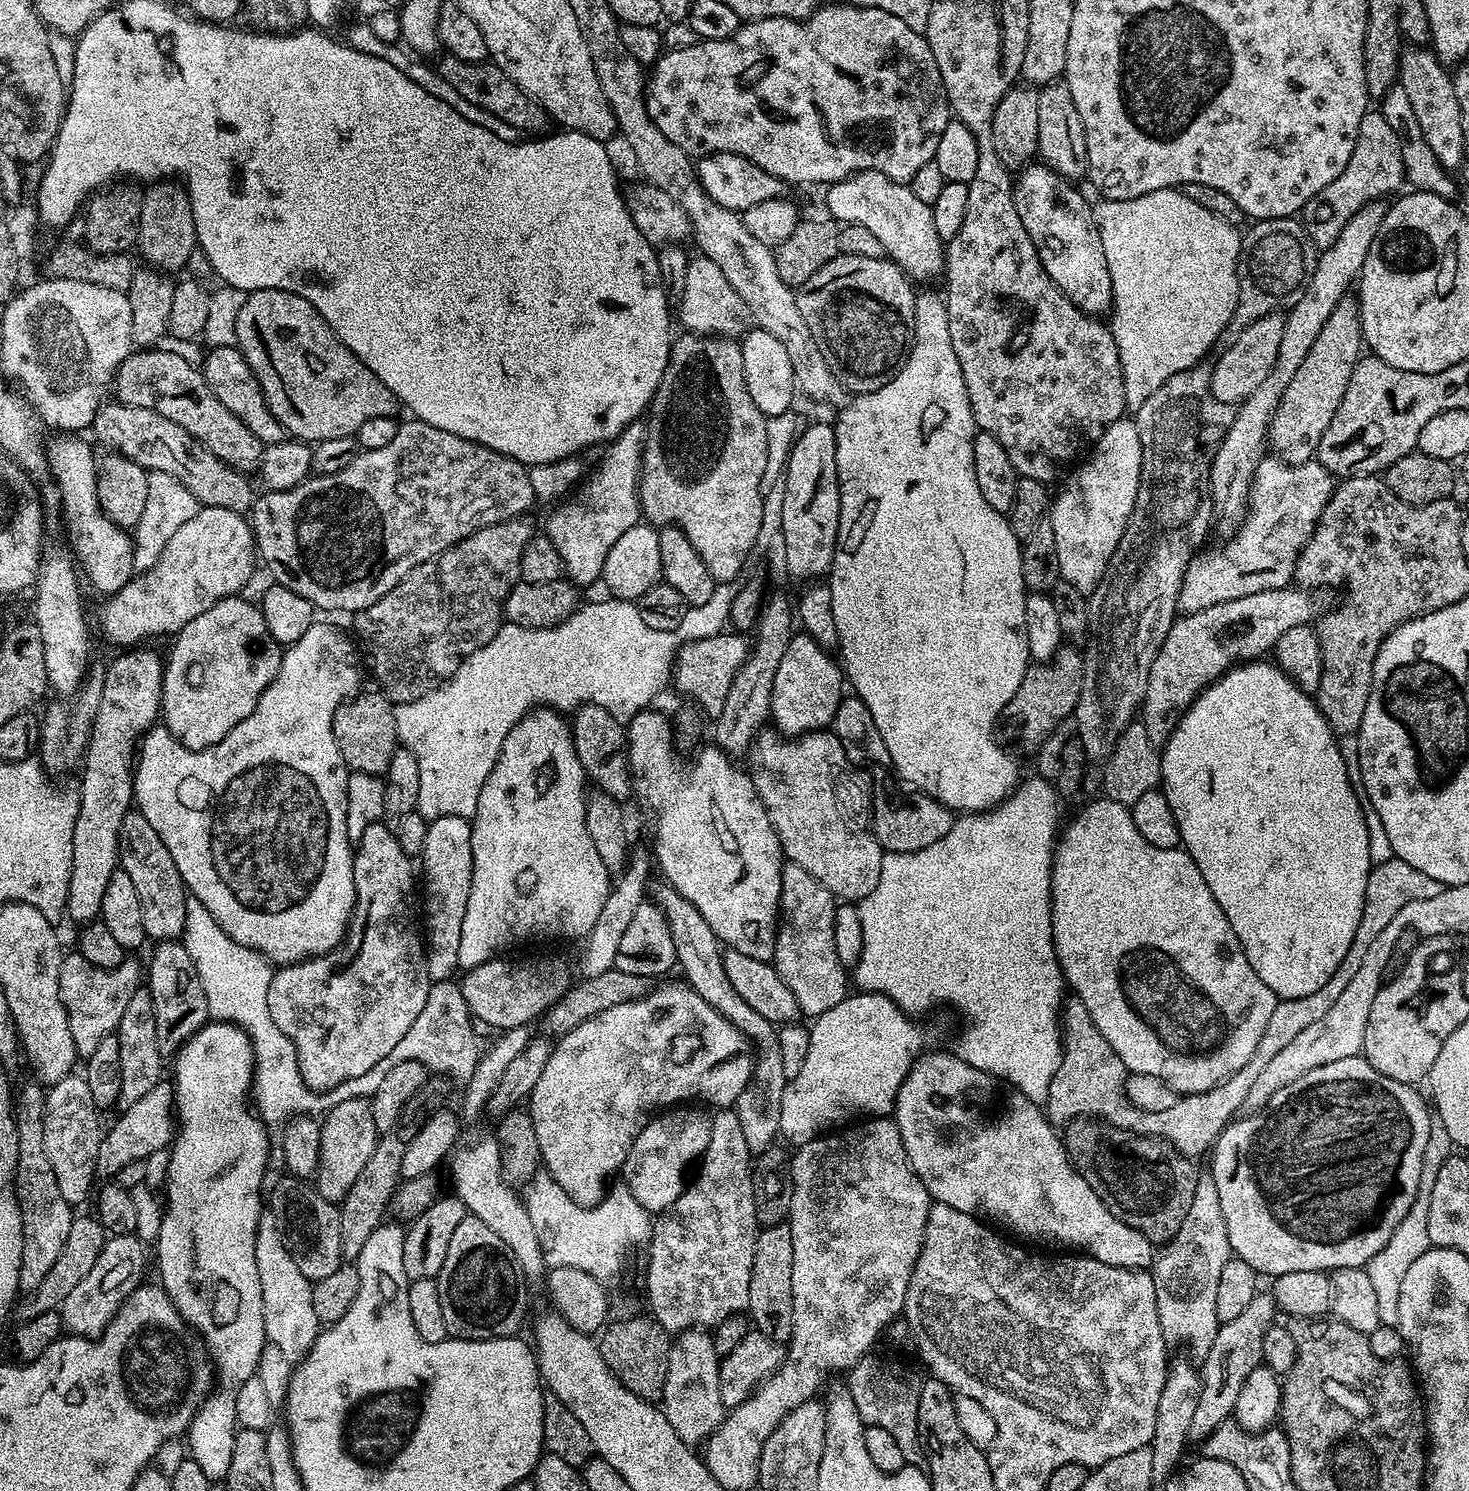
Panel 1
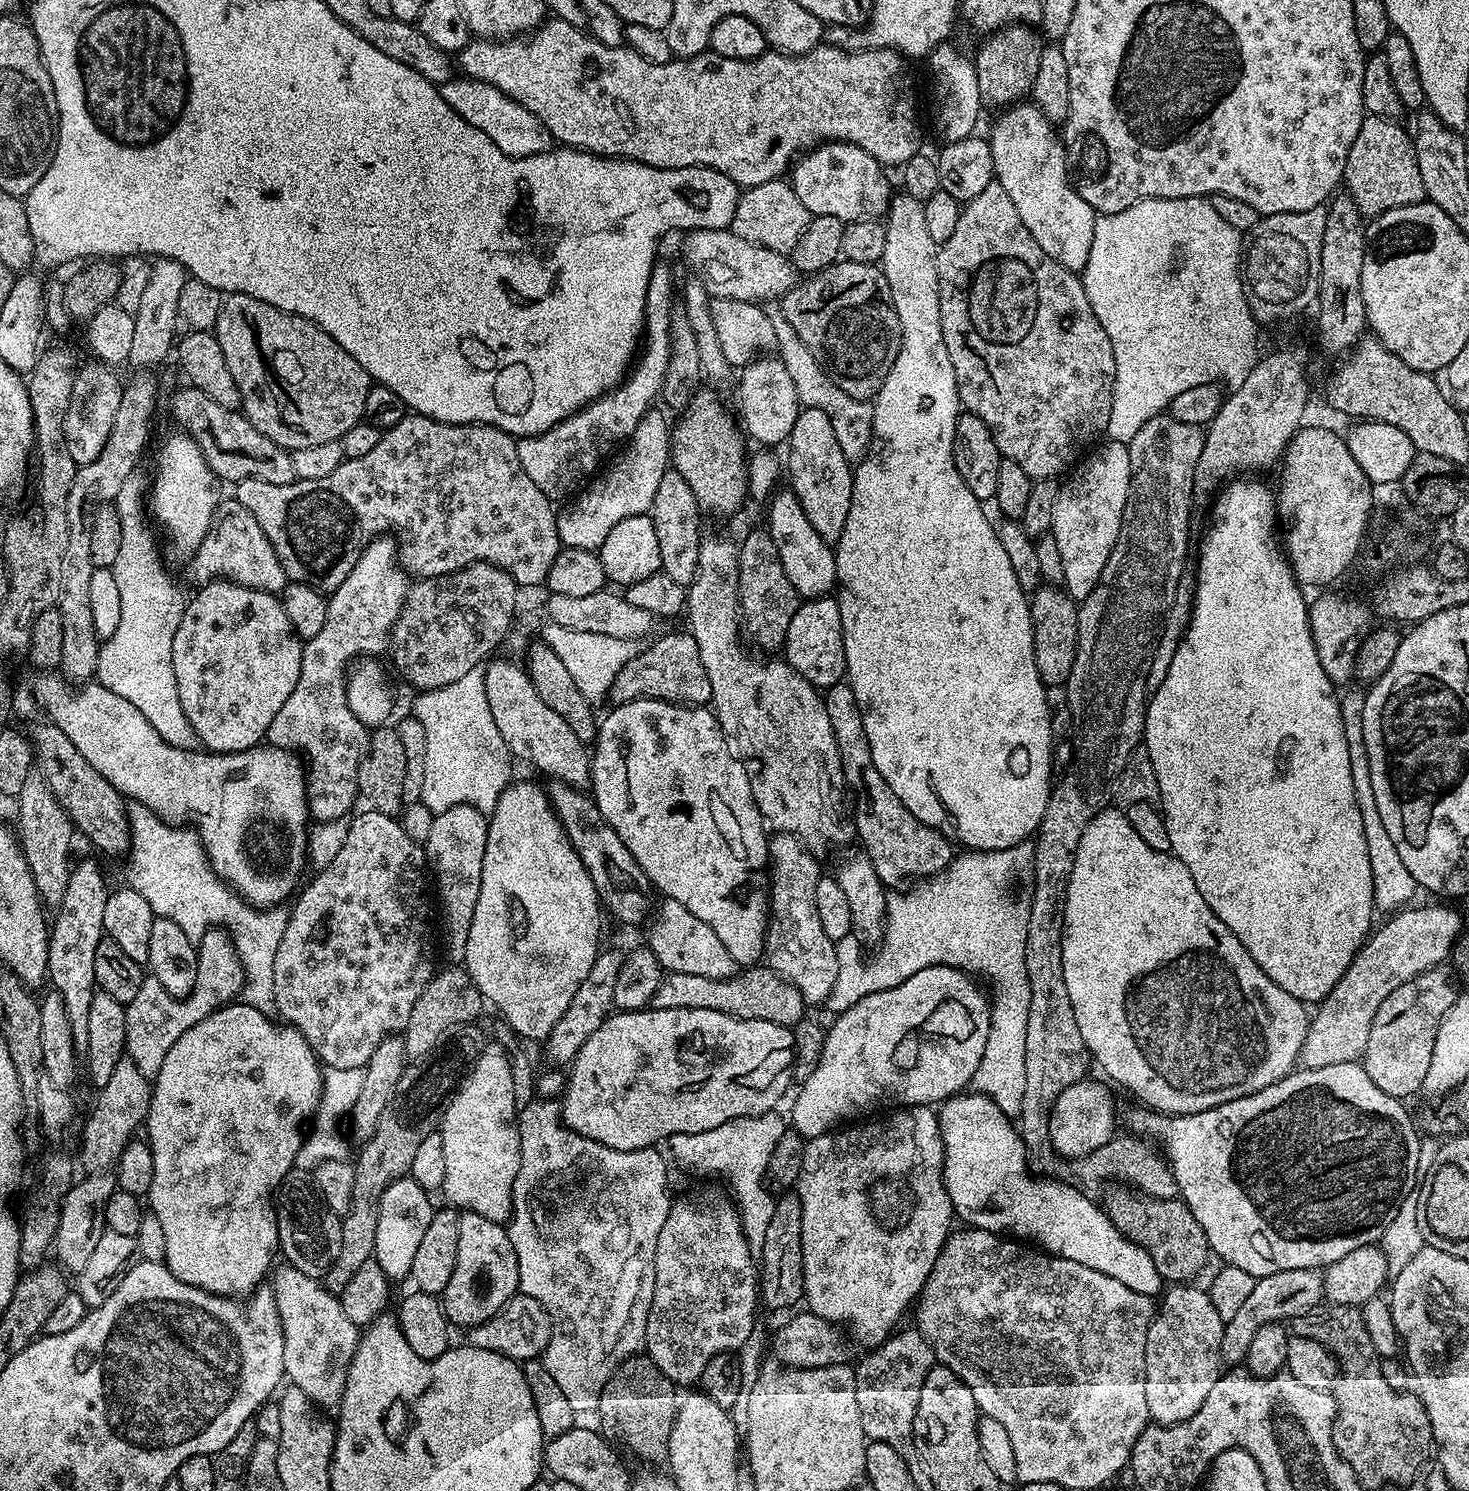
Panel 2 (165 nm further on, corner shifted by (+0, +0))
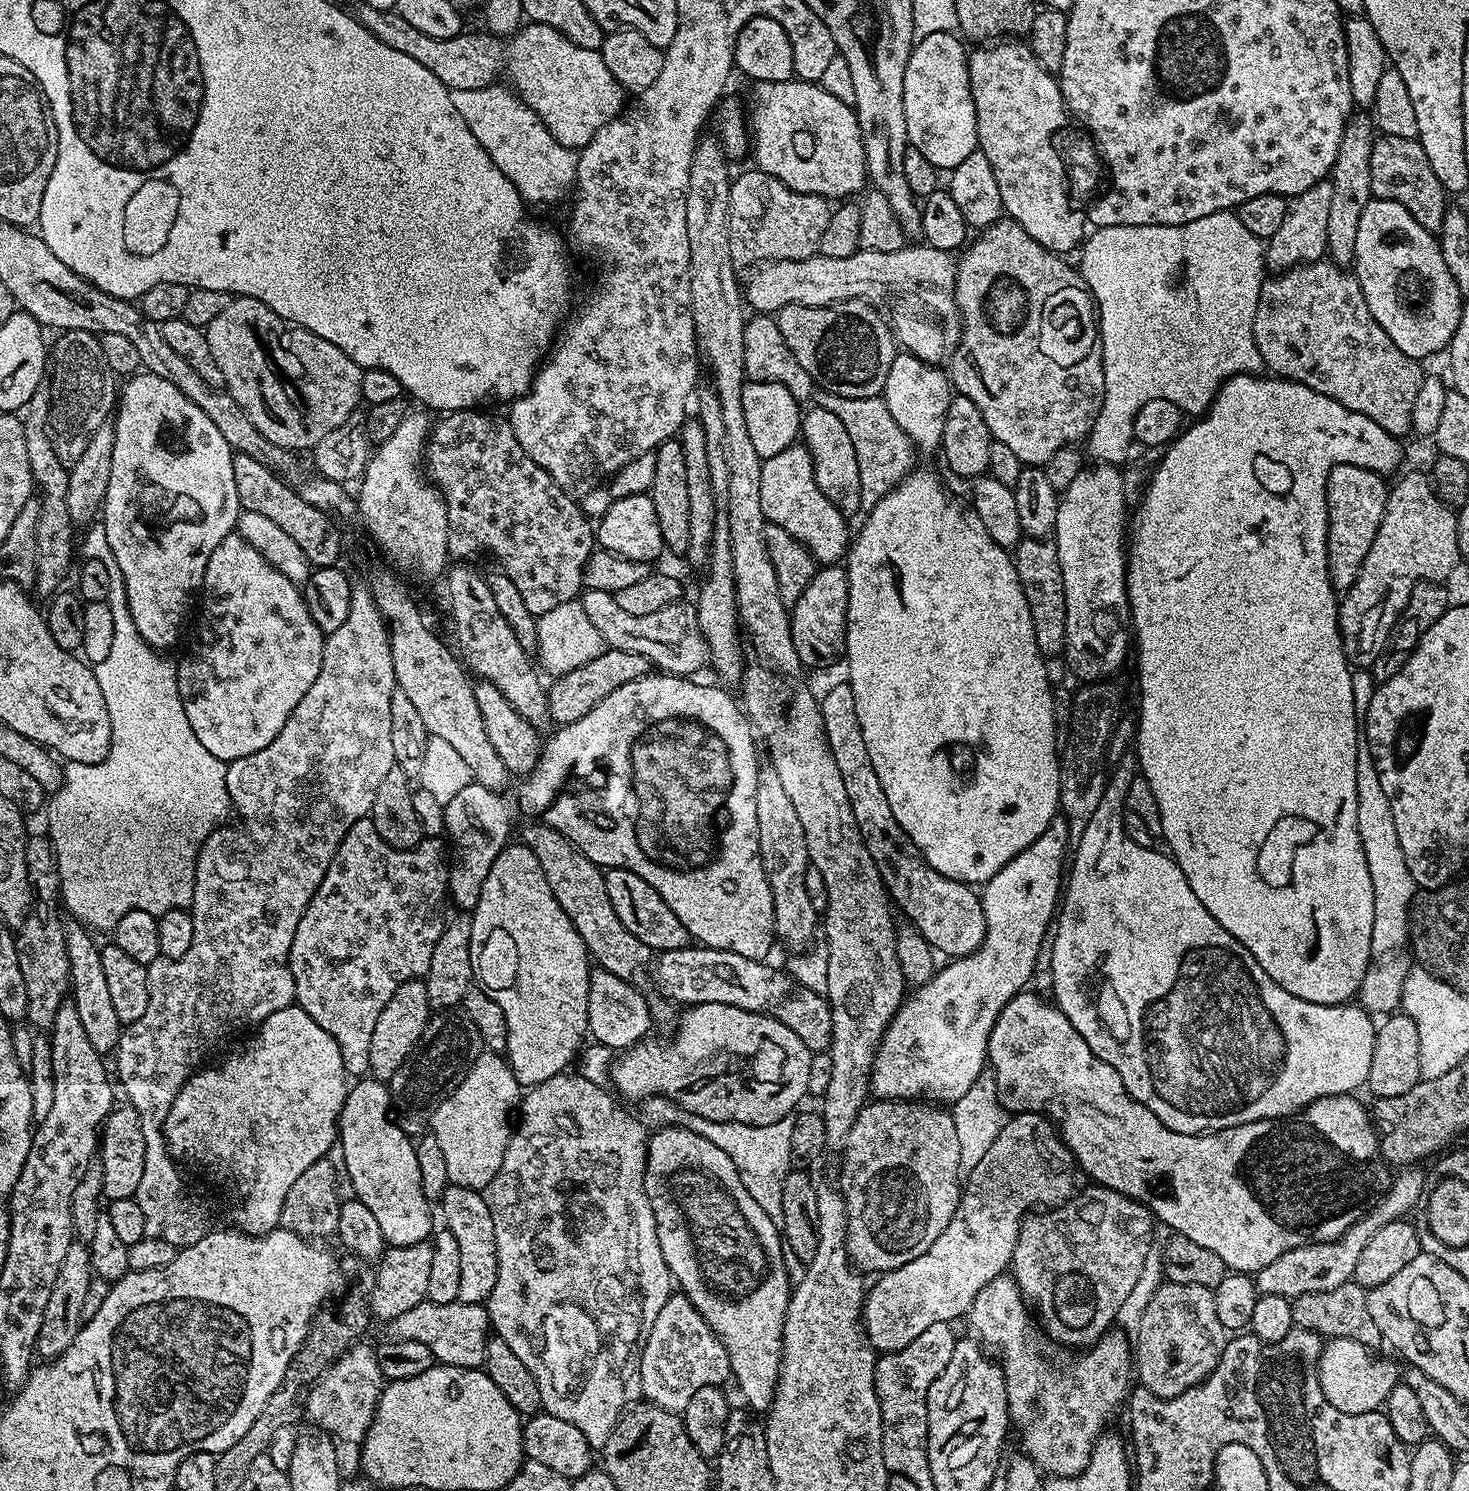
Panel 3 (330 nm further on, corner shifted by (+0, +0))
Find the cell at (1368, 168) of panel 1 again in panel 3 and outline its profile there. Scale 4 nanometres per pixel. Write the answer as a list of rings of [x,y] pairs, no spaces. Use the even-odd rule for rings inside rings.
[[[1386,135],[1376,139],[1370,154],[1370,190],[1377,200],[1389,200],[1406,206],[1406,210],[1410,210],[1426,231],[1438,234],[1442,230],[1442,218],[1450,206],[1450,200],[1442,182],[1438,182],[1438,174],[1434,174],[1434,169],[1430,167],[1430,158],[1426,158],[1426,150],[1422,150],[1419,139]]]

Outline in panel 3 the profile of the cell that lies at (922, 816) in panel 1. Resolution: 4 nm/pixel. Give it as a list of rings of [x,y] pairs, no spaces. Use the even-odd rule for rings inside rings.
[[[846,682],[836,684],[823,697],[819,697],[822,726],[826,734],[826,742],[830,746],[830,754],[834,754],[834,762],[838,766],[838,774],[842,774],[842,782],[846,786],[846,798],[850,798],[850,810],[854,810],[854,822],[858,822],[858,830],[862,834],[862,842],[866,842],[866,850],[870,850],[870,858],[874,858],[874,866],[878,866],[880,881],[887,888],[891,903],[908,915],[907,923],[916,928],[926,938],[926,942],[937,953],[945,952],[945,957],[969,956],[978,951],[986,934],[986,918],[980,905],[977,889],[971,884],[963,884],[954,878],[946,878],[934,870],[926,862],[926,858],[914,846],[912,839],[898,826],[898,818],[890,811],[890,802],[886,802],[886,794],[882,794],[882,786],[878,782],[878,774],[874,774],[870,754],[866,750],[866,741],[862,738],[862,726],[858,726],[858,709],[854,706],[854,690]]]

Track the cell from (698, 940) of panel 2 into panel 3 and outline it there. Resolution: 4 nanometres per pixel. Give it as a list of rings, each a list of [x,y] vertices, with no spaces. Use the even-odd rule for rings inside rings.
[[[609,868],[604,872],[604,878],[610,903],[614,906],[614,911],[618,914],[622,926],[651,948],[653,953],[659,954],[666,950],[689,947],[690,937],[686,926],[682,926],[678,914],[674,914],[674,910],[670,910],[670,906],[662,902],[658,890],[654,890],[650,882],[638,878],[634,870],[625,868]]]

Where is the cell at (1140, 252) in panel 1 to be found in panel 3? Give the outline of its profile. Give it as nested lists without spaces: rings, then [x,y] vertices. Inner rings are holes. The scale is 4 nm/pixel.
[[[1235,211],[1206,214],[1206,218],[1182,226],[1147,224],[1098,228],[1083,241],[1079,256],[1078,271],[1088,284],[1098,313],[1104,367],[1104,405],[1098,410],[1098,418],[1086,441],[1087,455],[1093,461],[1124,466],[1134,449],[1134,418],[1150,396],[1150,390],[1136,388],[1136,362],[1144,362],[1146,356],[1210,356],[1210,366],[1208,358],[1204,362],[1206,376],[1218,376],[1222,372],[1251,376],[1265,371],[1252,331],[1260,288],[1266,279],[1266,248],[1242,226]]]

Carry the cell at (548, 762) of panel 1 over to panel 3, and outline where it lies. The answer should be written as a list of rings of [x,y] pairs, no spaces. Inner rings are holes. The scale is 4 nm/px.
[[[521,842],[509,843],[500,851],[498,858],[494,858],[494,862],[486,874],[486,882],[482,882],[482,894],[478,898],[478,906],[471,909],[470,919],[472,922],[472,929],[470,930],[472,975],[475,983],[483,988],[486,994],[490,994],[490,998],[494,998],[494,1002],[498,1002],[498,1006],[502,1009],[502,1014],[506,1014],[506,1030],[508,1031],[506,1059],[509,1066],[512,1067],[512,1073],[515,1074],[517,1082],[522,1086],[531,1086],[538,1082],[546,1082],[546,1078],[554,1078],[559,1072],[565,1071],[571,1065],[568,1064],[571,1060],[573,1063],[577,1059],[578,1053],[581,1051],[582,1045],[589,1035],[588,991],[590,990],[592,972],[590,971],[590,967],[588,968],[590,957],[587,946],[583,944],[583,940],[567,916],[566,910],[559,905],[558,900],[551,892],[550,885],[546,882],[546,876],[543,874],[541,866],[539,866],[538,858]]]

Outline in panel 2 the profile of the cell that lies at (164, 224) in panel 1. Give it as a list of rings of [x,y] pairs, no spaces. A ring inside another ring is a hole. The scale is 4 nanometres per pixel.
[[[156,258],[151,261],[150,283],[146,285],[146,291],[142,294],[142,302],[134,314],[134,346],[130,346],[130,354],[127,361],[134,366],[142,368],[144,366],[154,366],[166,359],[168,351],[173,351],[174,341],[178,336],[178,294],[182,294],[182,286],[189,280],[189,275],[183,266],[173,260]]]

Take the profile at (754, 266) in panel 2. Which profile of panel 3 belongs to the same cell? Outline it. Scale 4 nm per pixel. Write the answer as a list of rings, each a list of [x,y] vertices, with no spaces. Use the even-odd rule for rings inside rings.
[[[905,246],[893,252],[861,250],[850,254],[850,258],[826,258],[817,254],[805,260],[769,260],[749,271],[752,273],[748,281],[743,281],[742,292],[747,307],[756,314],[775,314],[788,304],[827,308],[829,304],[840,304],[843,300],[865,300],[888,321],[888,327],[903,351],[912,353],[927,364],[940,366],[960,344],[962,325],[956,308],[956,260],[953,253],[919,247]]]

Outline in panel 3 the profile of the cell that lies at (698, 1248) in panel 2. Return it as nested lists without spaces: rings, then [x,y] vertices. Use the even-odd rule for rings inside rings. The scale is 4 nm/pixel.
[[[683,1294],[669,1296],[658,1318],[654,1318],[650,1338],[646,1338],[646,1346],[642,1350],[640,1391],[643,1399],[667,1412],[680,1414],[686,1402],[690,1402],[702,1386],[723,1385],[723,1380],[727,1381],[731,1374],[730,1358],[722,1342],[712,1333],[690,1298]]]

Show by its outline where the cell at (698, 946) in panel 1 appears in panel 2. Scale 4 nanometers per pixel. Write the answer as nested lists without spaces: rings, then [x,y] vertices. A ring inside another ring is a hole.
[[[549,779],[546,784],[548,799],[551,800],[556,816],[562,822],[578,858],[582,858],[582,866],[590,874],[596,892],[600,895],[601,905],[608,908],[624,924],[643,925],[650,916],[648,900],[636,888],[649,887],[646,874],[638,862],[634,862],[634,854],[626,850],[626,842],[614,834],[614,830],[602,818],[596,801],[587,791],[573,788],[562,780]]]

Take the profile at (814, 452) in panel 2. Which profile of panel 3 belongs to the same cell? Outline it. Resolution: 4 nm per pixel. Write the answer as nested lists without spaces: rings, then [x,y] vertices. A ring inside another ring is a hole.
[[[819,406],[803,413],[800,421],[800,436],[803,447],[807,448],[814,462],[814,478],[818,482],[818,490],[838,506],[845,514],[859,513],[860,487],[858,486],[858,458],[854,458],[854,446],[850,442],[850,434],[846,426],[830,410]]]

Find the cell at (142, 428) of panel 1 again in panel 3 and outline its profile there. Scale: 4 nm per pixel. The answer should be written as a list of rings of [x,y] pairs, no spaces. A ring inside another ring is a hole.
[[[86,330],[61,331],[53,346],[52,384],[48,389],[48,433],[54,454],[66,466],[82,458],[94,430],[113,415],[118,400],[118,380],[106,362],[101,337]]]

